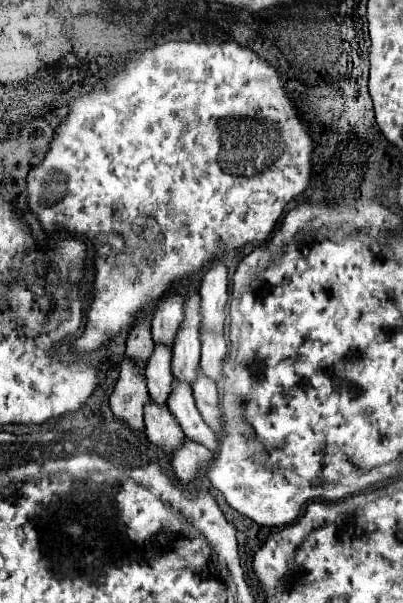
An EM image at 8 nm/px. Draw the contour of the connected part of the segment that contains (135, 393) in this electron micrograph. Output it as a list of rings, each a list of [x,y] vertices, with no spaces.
[[[125,358],[121,366],[119,382],[109,398],[111,412],[115,418],[127,422],[133,430],[143,430],[143,408],[149,400],[149,392],[145,386],[145,376],[139,374],[139,368]]]

